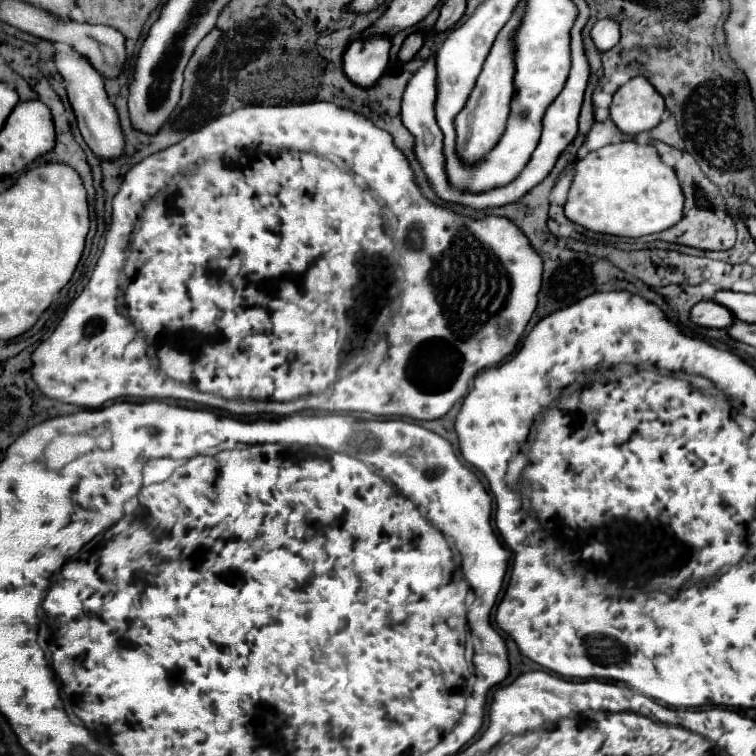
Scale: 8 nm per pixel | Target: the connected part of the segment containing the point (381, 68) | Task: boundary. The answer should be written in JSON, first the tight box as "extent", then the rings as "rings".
{"extent":[343,36,391,88],"rings":[[[377,36],[371,40],[355,40],[343,56],[343,72],[361,88],[373,88],[389,68],[391,40]]]}

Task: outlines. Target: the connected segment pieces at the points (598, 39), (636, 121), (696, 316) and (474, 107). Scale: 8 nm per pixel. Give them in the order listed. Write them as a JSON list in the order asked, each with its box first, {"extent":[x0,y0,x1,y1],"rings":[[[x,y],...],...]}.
[{"extent":[591,20,619,52],"rings":[[[599,20],[591,28],[591,40],[599,52],[607,52],[619,42],[619,24],[615,20]]]},{"extent":[611,76,663,136],"rings":[[[643,76],[631,78],[613,94],[611,120],[625,134],[635,136],[653,130],[661,122],[663,112],[661,94]]]},{"extent":[689,300,733,328],"rings":[[[703,300],[691,308],[689,320],[703,328],[727,328],[733,322],[733,314],[719,304]]]},{"extent":[455,2,525,166],"rings":[[[521,2],[513,14],[513,18],[499,32],[467,104],[455,116],[455,130],[457,130],[455,150],[457,150],[457,156],[463,160],[463,164],[467,164],[467,166],[479,164],[485,158],[485,154],[497,146],[497,142],[501,140],[501,136],[505,132],[505,122],[509,116],[509,104],[511,104],[511,96],[513,96],[513,74],[515,74],[513,72],[515,64],[513,64],[513,42],[511,42],[511,38],[515,34],[513,28],[517,28],[517,24],[521,22],[523,6],[525,4]]]}]

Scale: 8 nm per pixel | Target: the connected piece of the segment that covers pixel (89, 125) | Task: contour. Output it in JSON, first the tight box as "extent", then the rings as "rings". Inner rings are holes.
{"extent":[55,52,125,162],"rings":[[[57,52],[55,66],[57,66],[57,72],[63,76],[63,80],[69,84],[67,94],[69,94],[73,112],[77,116],[77,124],[83,134],[83,140],[87,142],[87,146],[99,160],[111,160],[111,162],[117,160],[123,154],[125,136],[123,136],[123,130],[119,124],[119,114],[117,114],[115,106],[109,102],[107,92],[103,88],[101,74],[97,74],[93,70],[93,66],[77,52],[69,52],[69,54]]]}

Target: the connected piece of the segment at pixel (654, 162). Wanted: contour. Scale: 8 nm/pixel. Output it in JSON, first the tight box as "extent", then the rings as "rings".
{"extent":[565,142,683,238],"rings":[[[635,142],[609,144],[589,152],[575,166],[565,204],[565,216],[599,234],[639,238],[677,224],[683,216],[683,192],[673,168],[667,168],[657,150]]]}

